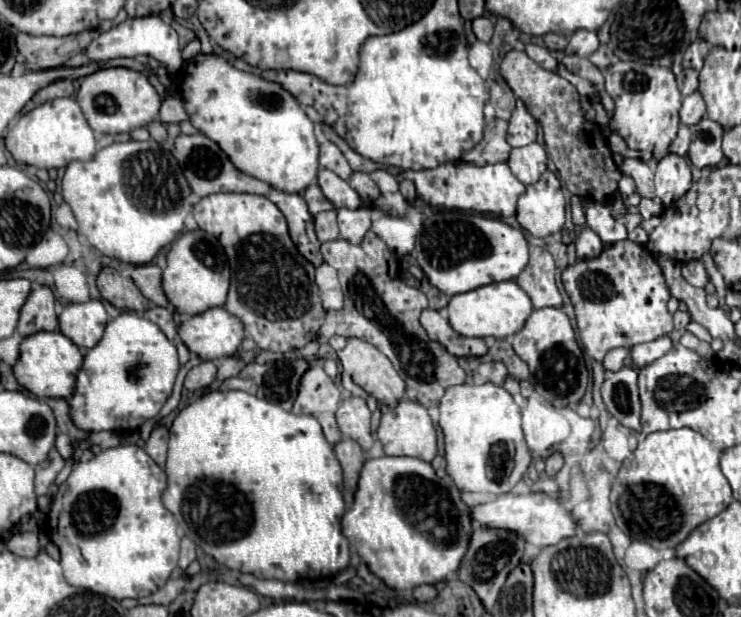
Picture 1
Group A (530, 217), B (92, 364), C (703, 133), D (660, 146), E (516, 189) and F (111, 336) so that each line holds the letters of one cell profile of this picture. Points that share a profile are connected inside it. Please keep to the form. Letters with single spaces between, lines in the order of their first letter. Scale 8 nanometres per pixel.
A
B F
C
D
E

